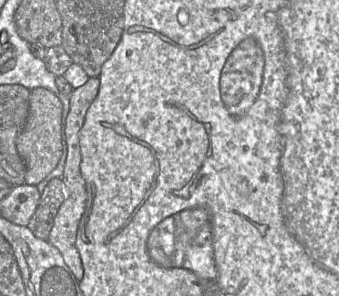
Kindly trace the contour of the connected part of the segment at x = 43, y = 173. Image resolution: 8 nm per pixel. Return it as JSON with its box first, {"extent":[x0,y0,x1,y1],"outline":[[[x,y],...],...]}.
{"extent":[16,87,66,185],"outline":[[[44,87],[30,90],[28,118],[16,139],[18,154],[26,166],[25,183],[28,185],[39,184],[57,167],[61,159],[66,140],[62,113],[63,104],[52,91]]]}

